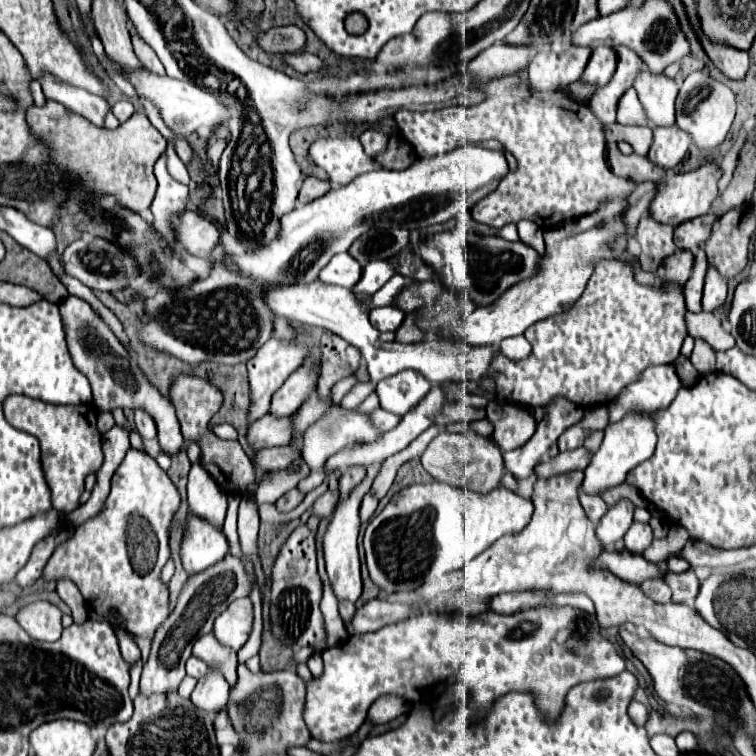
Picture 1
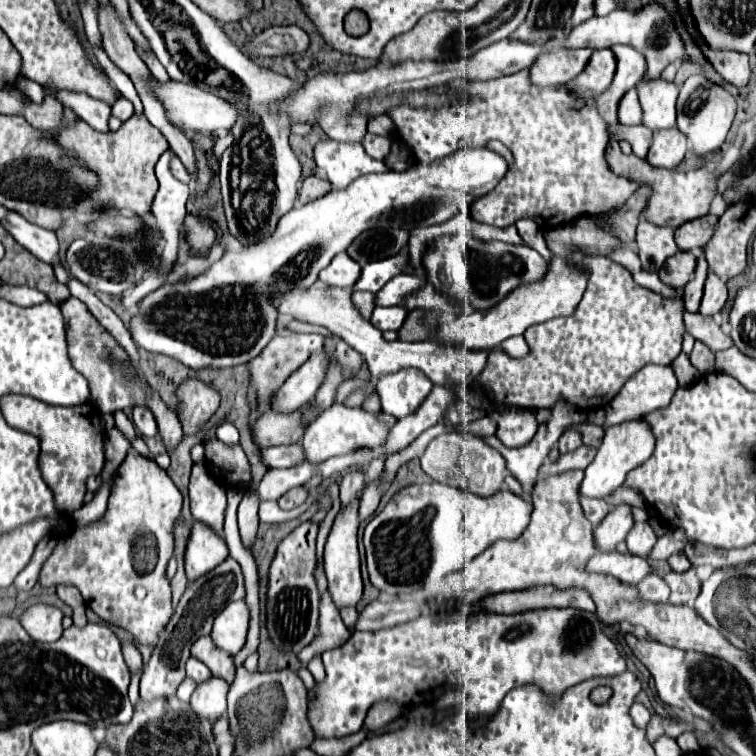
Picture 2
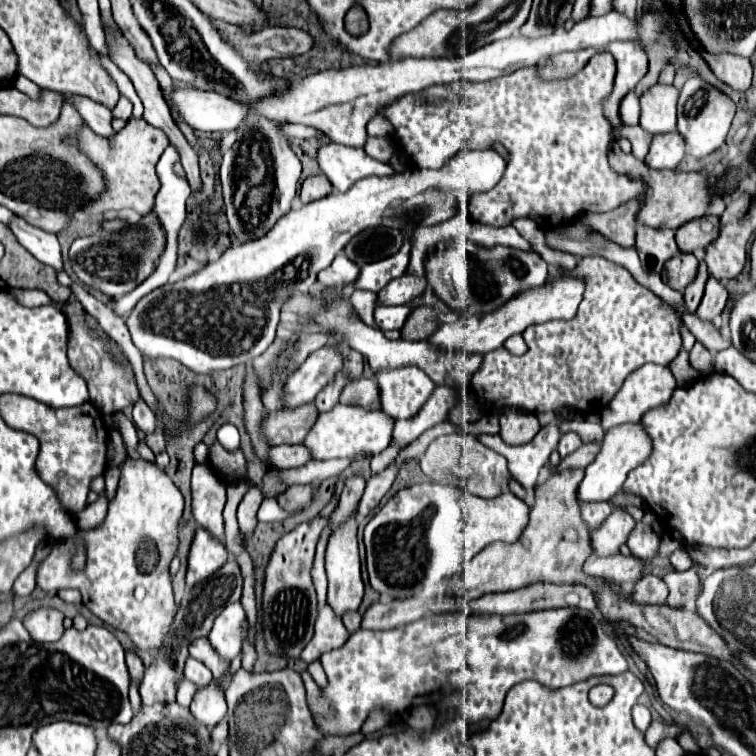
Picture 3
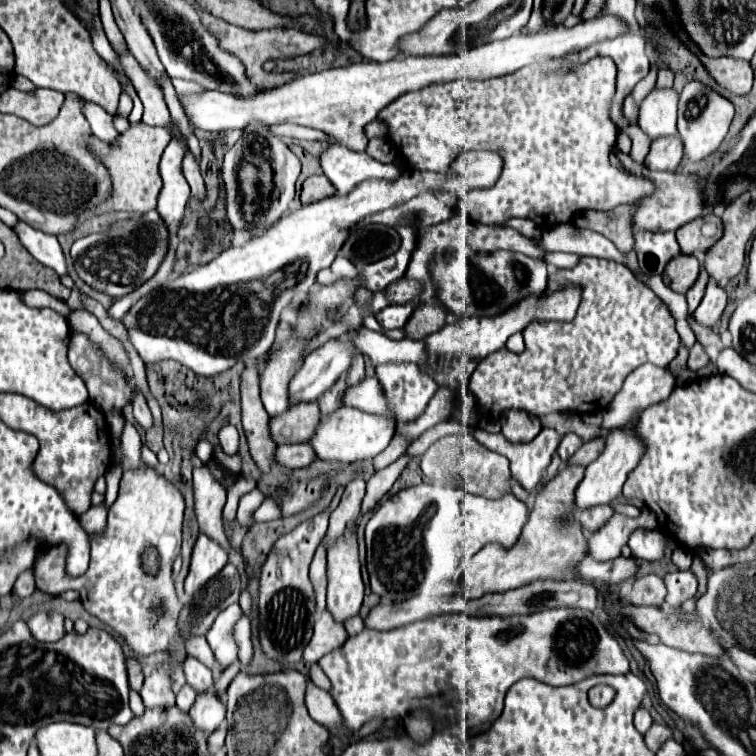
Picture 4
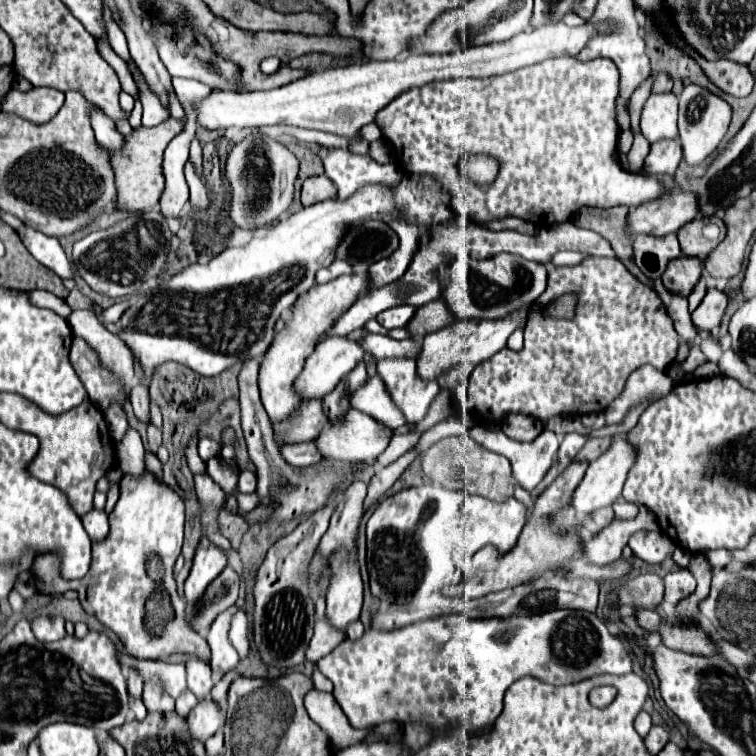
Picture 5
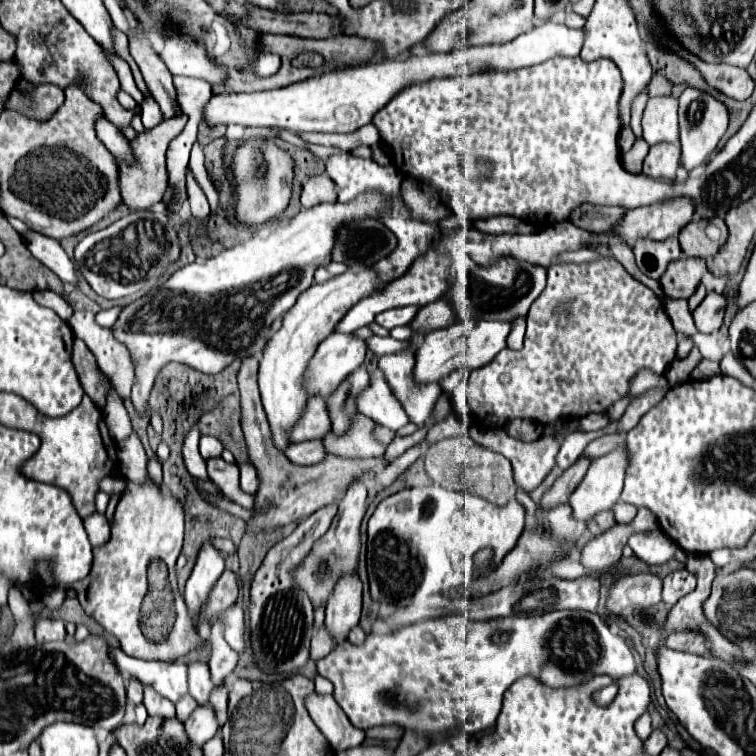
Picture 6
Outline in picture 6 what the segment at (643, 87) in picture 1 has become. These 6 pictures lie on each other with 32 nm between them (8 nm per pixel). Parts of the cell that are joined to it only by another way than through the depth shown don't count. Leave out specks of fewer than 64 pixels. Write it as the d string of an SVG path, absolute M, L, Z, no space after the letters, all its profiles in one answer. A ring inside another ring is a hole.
M654 96L648 100L642 116L644 140L652 146L658 142L676 142L678 144L678 100L674 96Z

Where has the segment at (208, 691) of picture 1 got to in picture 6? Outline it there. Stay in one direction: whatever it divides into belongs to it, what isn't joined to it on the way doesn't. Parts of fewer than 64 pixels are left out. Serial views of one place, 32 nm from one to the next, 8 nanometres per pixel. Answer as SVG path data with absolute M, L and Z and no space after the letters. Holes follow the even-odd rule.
M212 704L198 706L186 720L186 732L192 744L204 744L218 732L218 728L220 728L220 722L216 718Z

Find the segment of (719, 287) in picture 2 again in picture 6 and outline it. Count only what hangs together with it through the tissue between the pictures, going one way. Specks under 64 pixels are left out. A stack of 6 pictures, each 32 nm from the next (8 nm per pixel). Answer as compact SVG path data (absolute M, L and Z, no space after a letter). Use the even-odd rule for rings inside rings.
M708 292L708 296L702 300L702 304L692 312L694 324L698 332L710 334L722 326L722 316L726 308L726 298L724 294L718 292Z

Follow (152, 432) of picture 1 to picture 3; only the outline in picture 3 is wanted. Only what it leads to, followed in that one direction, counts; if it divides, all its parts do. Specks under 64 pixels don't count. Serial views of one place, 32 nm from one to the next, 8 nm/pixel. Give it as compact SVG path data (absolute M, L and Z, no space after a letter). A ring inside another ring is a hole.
M140 400L140 402L134 404L132 419L135 426L145 434L154 432L156 428L156 416L154 416L154 412L150 410L148 404L146 404L144 400Z

